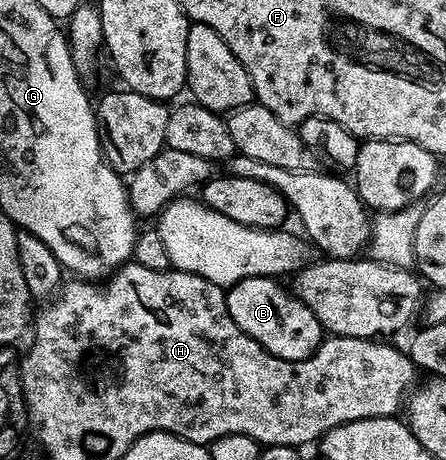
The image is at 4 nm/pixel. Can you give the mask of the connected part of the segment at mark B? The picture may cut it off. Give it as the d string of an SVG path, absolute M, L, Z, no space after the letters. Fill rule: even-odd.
M247 277L231 286L226 293L230 319L234 319L234 323L238 323L240 330L250 335L250 339L254 339L263 349L270 351L276 357L287 361L301 361L309 357L311 353L315 353L322 340L322 330L314 311L310 311L306 303L296 298L295 292L288 290L287 293L280 284L279 280L271 277Z

